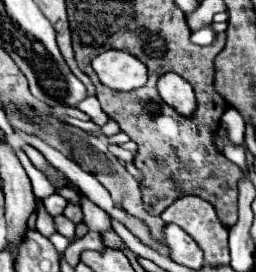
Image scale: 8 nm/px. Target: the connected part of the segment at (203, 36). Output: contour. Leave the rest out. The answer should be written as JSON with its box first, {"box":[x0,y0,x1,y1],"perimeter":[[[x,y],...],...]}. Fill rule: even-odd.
{"box":[192,26,216,46],"perimeter":[[[206,26],[206,28],[202,28],[202,30],[192,32],[192,42],[194,42],[194,44],[198,44],[198,46],[208,46],[208,44],[212,44],[212,42],[214,42],[214,38],[216,38],[216,32],[212,32],[212,28],[210,28],[210,26]]]}

